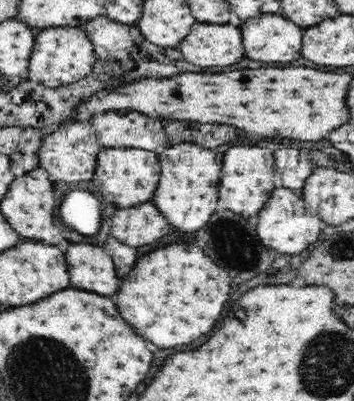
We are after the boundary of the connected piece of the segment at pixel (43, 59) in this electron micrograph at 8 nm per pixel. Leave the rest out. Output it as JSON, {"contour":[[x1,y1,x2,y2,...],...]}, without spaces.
{"contour":[[54,27,36,31,27,70,28,79,45,87,61,87,79,81,93,69,93,46,85,32,74,27]]}

